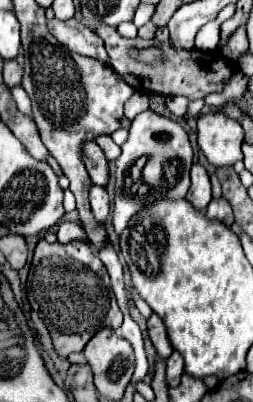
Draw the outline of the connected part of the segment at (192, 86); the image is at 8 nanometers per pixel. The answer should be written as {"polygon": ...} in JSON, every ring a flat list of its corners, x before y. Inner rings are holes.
{"polygon":[[99,23,97,27,97,35,103,39,105,49,109,53,111,59,111,67,123,75,125,83,129,83,133,89,141,91,141,93,159,93,159,95,183,95,187,99,203,99,209,93,219,93,223,89,223,85,231,79,231,75,235,73,233,65,227,65,229,61,223,59,221,55,213,53,203,53,203,51,173,51,171,43,159,43,153,41,139,41,139,39,123,39,115,27,103,25],[137,45,155,45,163,51,165,61,159,61,159,65,143,65,141,61,135,61,135,57,131,57,131,49,135,49]]}

